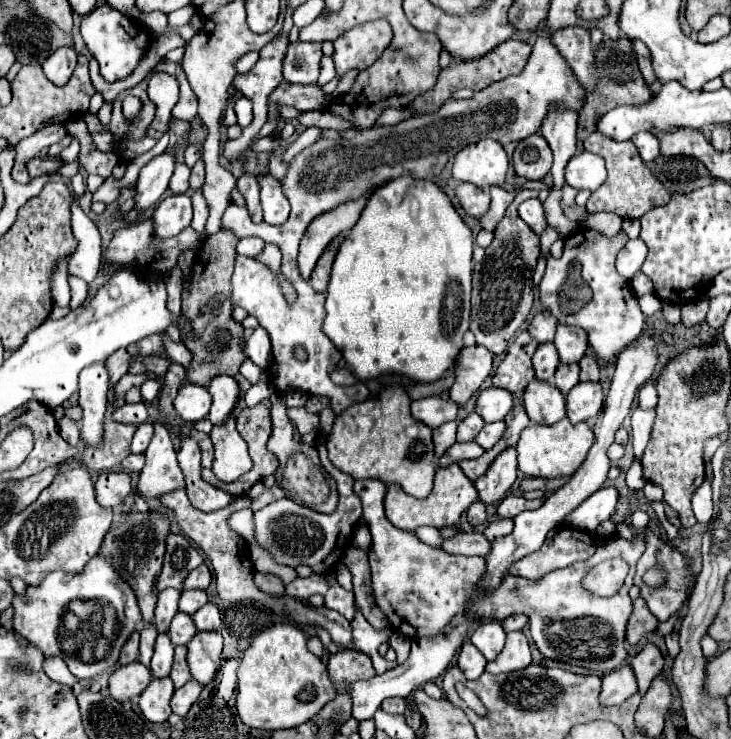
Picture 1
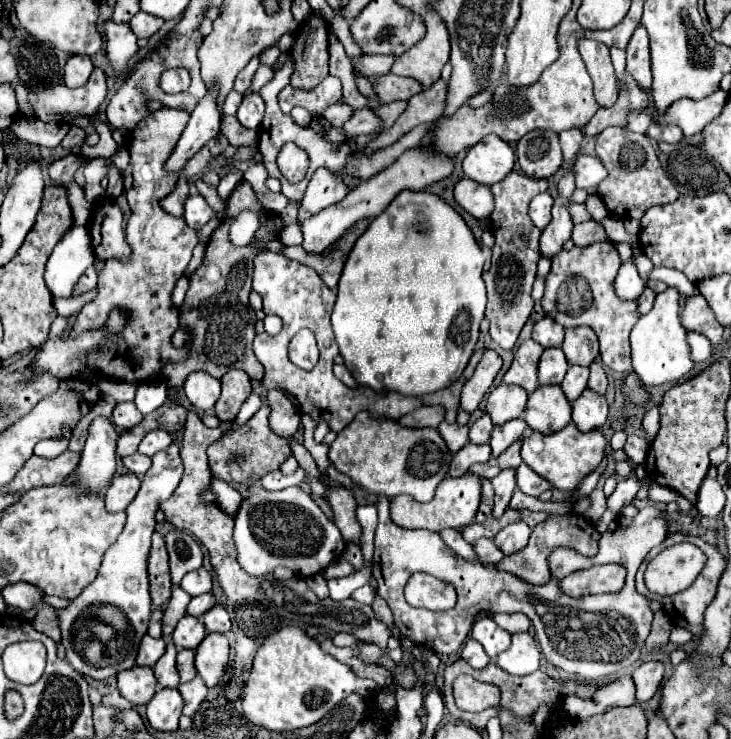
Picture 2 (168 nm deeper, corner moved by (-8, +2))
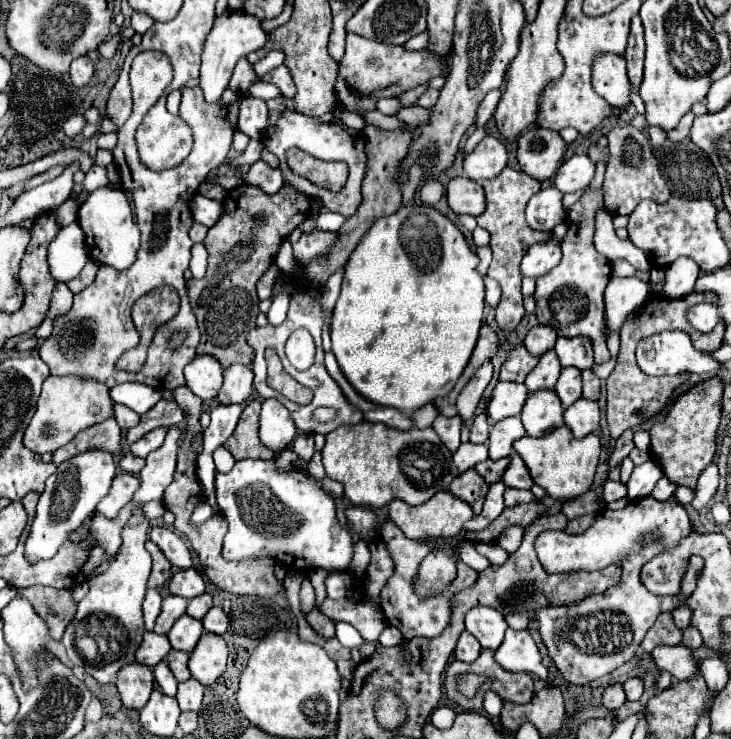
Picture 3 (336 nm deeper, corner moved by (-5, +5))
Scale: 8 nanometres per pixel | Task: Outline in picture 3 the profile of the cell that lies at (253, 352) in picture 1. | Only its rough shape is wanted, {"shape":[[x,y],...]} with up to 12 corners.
{"shape":[[286,291],[272,299],[266,313],[270,325],[286,319],[290,295]]}

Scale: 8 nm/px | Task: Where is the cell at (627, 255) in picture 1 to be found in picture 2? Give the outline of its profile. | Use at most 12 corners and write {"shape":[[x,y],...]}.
{"shape":[[635,258],[621,264],[615,278],[617,296],[637,300],[645,290]]}

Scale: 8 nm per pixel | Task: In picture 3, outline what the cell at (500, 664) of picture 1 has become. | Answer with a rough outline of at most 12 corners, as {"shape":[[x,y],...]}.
{"shape":[[508,629],[496,663],[534,673],[547,684],[536,641],[528,631]]}

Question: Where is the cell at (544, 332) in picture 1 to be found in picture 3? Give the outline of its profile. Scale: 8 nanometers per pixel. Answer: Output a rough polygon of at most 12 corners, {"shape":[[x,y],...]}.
{"shape":[[536,325],[524,339],[534,357],[554,349],[556,329]]}

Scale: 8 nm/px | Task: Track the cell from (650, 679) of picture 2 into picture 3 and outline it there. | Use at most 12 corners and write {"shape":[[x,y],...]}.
{"shape":[[632,677],[624,683],[628,701],[638,701],[644,689],[642,679]]}

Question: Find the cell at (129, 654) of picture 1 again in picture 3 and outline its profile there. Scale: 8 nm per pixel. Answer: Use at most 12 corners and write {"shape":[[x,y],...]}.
{"shape":[[144,633],[136,661],[158,665],[170,651],[166,635]]}

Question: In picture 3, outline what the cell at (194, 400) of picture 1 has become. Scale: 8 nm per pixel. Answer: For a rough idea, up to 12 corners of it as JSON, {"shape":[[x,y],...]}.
{"shape":[[196,355],[184,369],[186,387],[214,399],[222,387],[216,357]]}

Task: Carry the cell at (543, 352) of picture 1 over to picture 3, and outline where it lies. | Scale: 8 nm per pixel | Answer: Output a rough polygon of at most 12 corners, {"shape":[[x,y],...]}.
{"shape":[[546,351],[528,373],[530,393],[554,389],[560,363],[556,351]]}

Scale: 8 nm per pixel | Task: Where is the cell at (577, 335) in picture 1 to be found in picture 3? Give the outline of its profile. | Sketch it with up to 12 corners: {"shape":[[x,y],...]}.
{"shape":[[558,337],[562,367],[584,371],[594,365],[588,337]]}

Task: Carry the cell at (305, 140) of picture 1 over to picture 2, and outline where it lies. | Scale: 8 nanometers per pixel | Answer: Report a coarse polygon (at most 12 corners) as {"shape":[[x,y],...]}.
{"shape":[[369,108],[355,110],[341,126],[347,136],[371,134],[381,120]]}

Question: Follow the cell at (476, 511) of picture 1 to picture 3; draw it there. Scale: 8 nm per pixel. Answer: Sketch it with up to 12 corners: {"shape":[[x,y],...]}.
{"shape":[[474,469],[454,477],[448,491],[478,515],[488,483]]}

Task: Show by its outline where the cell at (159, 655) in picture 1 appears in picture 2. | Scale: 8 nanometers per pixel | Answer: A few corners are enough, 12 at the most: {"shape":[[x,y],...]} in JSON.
{"shape":[[169,642],[165,654],[153,666],[163,688],[177,688],[177,648]]}

